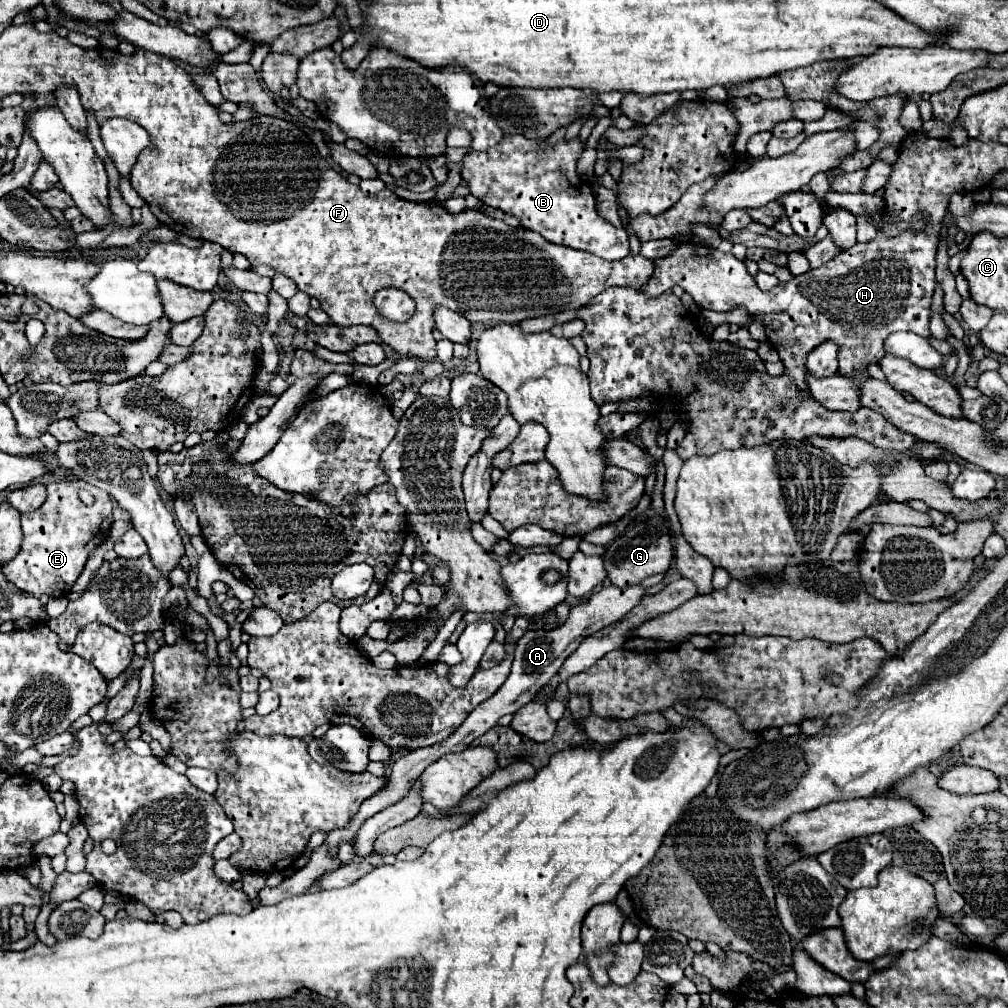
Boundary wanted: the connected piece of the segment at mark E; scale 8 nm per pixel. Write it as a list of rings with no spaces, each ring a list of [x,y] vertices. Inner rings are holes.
[[[61,479],[61,481],[53,481],[47,485],[47,499],[45,503],[29,513],[21,513],[21,527],[23,527],[23,541],[21,541],[21,549],[15,555],[15,559],[3,563],[3,573],[5,577],[23,593],[31,593],[33,597],[41,597],[41,595],[49,595],[49,597],[65,597],[69,595],[73,583],[77,581],[77,577],[81,575],[87,559],[95,553],[95,549],[109,537],[109,529],[113,523],[113,503],[111,497],[89,485],[87,481],[81,479]],[[79,491],[91,491],[91,495],[95,497],[95,503],[91,507],[87,507],[81,499],[79,499]]]

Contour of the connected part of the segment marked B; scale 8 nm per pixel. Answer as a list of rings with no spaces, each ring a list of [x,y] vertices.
[[[505,135],[497,145],[493,145],[487,151],[469,151],[463,157],[463,167],[461,167],[461,177],[467,181],[469,191],[481,199],[485,205],[501,209],[521,221],[523,229],[539,233],[543,239],[551,243],[559,243],[565,247],[573,249],[583,249],[589,253],[599,255],[601,259],[607,261],[617,261],[629,255],[629,239],[625,229],[613,227],[609,221],[599,217],[595,209],[595,197],[591,185],[587,185],[579,173],[577,173],[577,161],[585,149],[583,141],[575,137],[573,141],[557,141],[551,147],[541,147],[545,139],[523,139],[515,141],[515,135]]]

